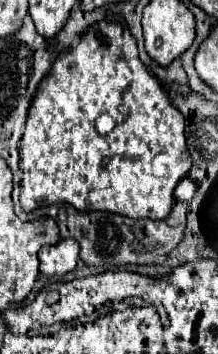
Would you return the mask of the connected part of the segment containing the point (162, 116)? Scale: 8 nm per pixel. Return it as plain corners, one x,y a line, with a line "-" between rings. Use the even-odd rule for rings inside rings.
100,20
96,22
92,28
88,28
88,32
80,38
78,46
70,52
64,52
58,56
58,60
54,62
50,74
40,82
34,102
30,104
28,110
28,120
26,120
26,128
24,128
24,136
20,140
20,170
22,170
22,194
20,194
20,204
24,208
24,212
32,212
36,210
38,202
48,202
48,204
60,204
66,202
70,206
74,206
80,212
90,212
90,210
102,210
102,212
112,212
112,214
120,214
120,216
128,216
132,220
140,220
140,218
152,218
152,220
162,220
170,214
172,206
174,206
174,188
176,184
188,174
192,166
192,158
188,154
186,148
186,136
184,136
184,116
172,106
166,90
162,88
162,84
158,82
156,76
152,76
146,66
140,62
138,58
138,48
136,48
136,38
130,34
130,30
120,24
120,22
110,22
110,20
-
100,114
110,114
116,122
114,130
108,134
100,134
94,126
96,118

